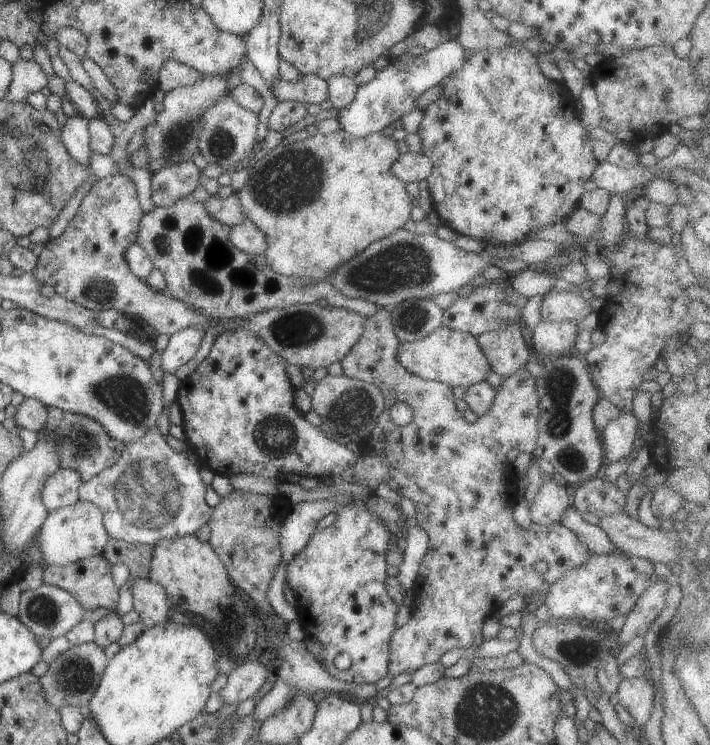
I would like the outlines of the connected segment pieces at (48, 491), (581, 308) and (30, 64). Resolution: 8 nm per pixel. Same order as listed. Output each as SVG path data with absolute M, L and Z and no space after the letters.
M59 469L46 478L46 484L40 490L42 504L48 511L58 510L78 503L78 488L83 484L78 472Z
M551 292L542 302L541 314L544 322L577 322L586 318L593 308L574 292Z
M19 59L12 67L12 82L5 100L24 101L47 86L44 70L34 60Z

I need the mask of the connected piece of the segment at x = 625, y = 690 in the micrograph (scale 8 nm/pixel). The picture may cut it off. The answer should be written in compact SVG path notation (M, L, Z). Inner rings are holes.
M645 677L623 679L618 688L621 704L634 720L638 728L645 727L652 717L654 706L654 688Z

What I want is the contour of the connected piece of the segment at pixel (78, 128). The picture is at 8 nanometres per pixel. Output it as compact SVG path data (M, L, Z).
M76 114L66 120L62 127L62 143L74 162L90 168L92 148L90 148L90 134L88 119L81 114Z

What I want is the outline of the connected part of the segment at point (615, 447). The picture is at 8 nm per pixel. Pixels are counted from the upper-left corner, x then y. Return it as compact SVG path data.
M622 411L618 418L606 424L602 430L605 465L617 463L631 452L638 428L638 421L633 412Z

